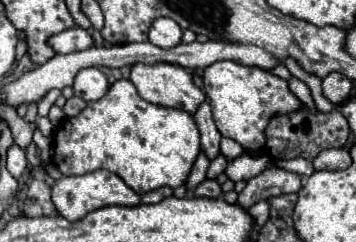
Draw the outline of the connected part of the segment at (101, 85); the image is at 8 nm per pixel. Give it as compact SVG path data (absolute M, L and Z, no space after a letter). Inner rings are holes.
M97 67L81 69L79 75L75 77L75 83L73 83L75 95L85 101L101 99L107 93L107 89L109 89L109 81L107 81L105 73L101 73Z

